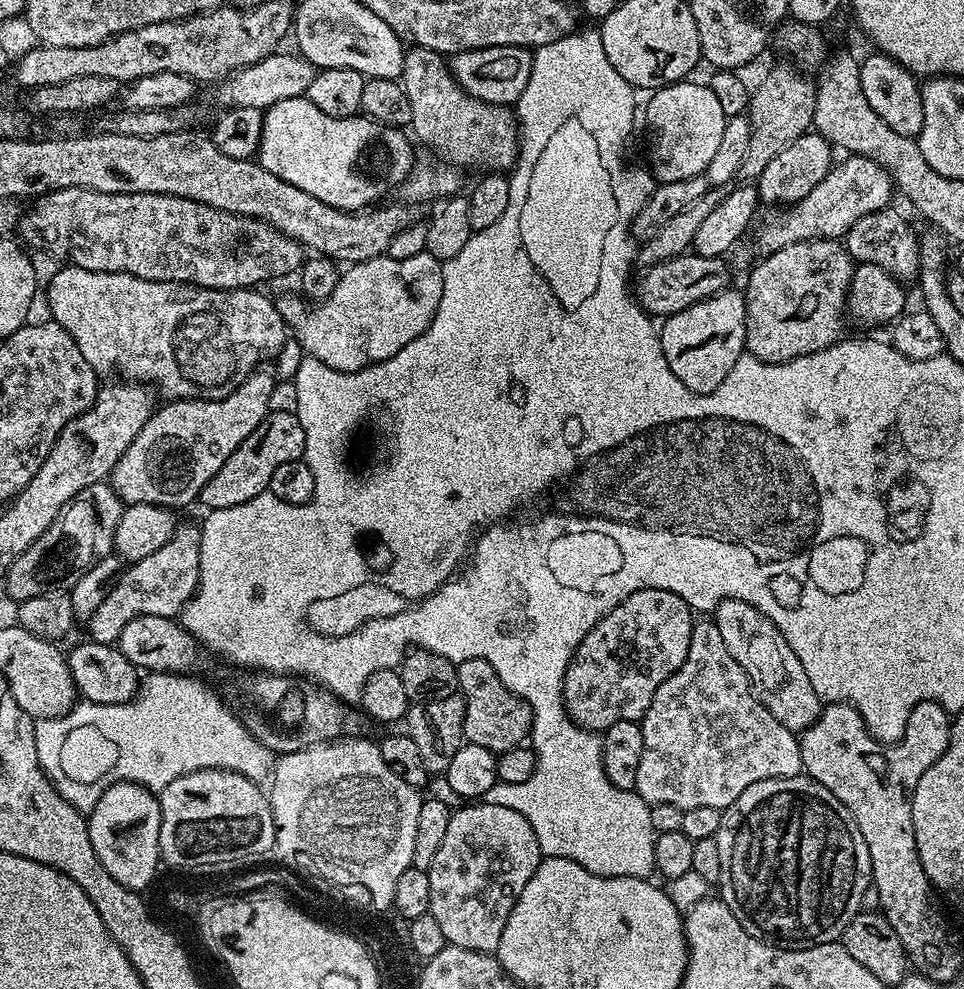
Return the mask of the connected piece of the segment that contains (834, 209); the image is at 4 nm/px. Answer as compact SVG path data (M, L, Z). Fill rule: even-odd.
M851 154L843 157L844 161L837 163L806 194L806 198L799 200L796 205L789 207L778 220L766 225L756 236L756 248L760 251L761 257L769 256L772 252L782 250L782 246L794 246L794 242L806 242L807 240L840 240L847 237L850 226L858 222L858 218L866 218L866 214L874 214L878 210L889 207L893 203L892 192L894 196L894 185L892 175L878 162L866 158L865 156L853 156Z

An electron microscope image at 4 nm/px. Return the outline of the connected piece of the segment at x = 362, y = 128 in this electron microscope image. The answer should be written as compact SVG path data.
M307 95L286 98L264 112L258 162L266 170L270 170L270 174L282 178L290 186L298 186L298 190L306 190L306 194L314 194L314 198L330 206L355 214L379 205L383 201L380 199L387 192L392 192L395 188L397 191L412 173L413 141L407 135L404 137L404 134L399 128L371 120L363 114L350 118L330 118L330 114L322 114L322 110L318 110L318 106L314 106Z

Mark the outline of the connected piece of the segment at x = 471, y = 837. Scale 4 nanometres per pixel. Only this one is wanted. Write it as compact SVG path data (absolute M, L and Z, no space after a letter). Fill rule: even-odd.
M468 802L463 806L453 811L442 846L428 867L428 910L449 944L492 954L502 939L502 930L506 930L506 918L510 918L518 894L538 870L542 853L534 826L518 810L487 802Z

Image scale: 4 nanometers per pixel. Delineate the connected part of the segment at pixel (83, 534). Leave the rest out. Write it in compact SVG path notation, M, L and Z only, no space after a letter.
M101 482L82 490L50 522L42 538L34 541L16 560L7 565L8 592L13 601L38 598L38 594L67 592L97 562L113 551L112 539L126 505L111 483Z

